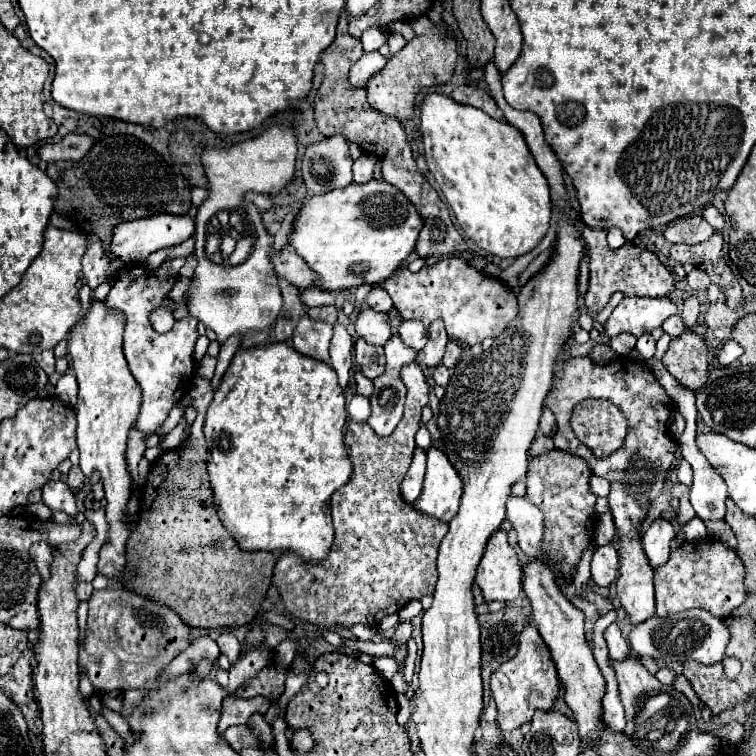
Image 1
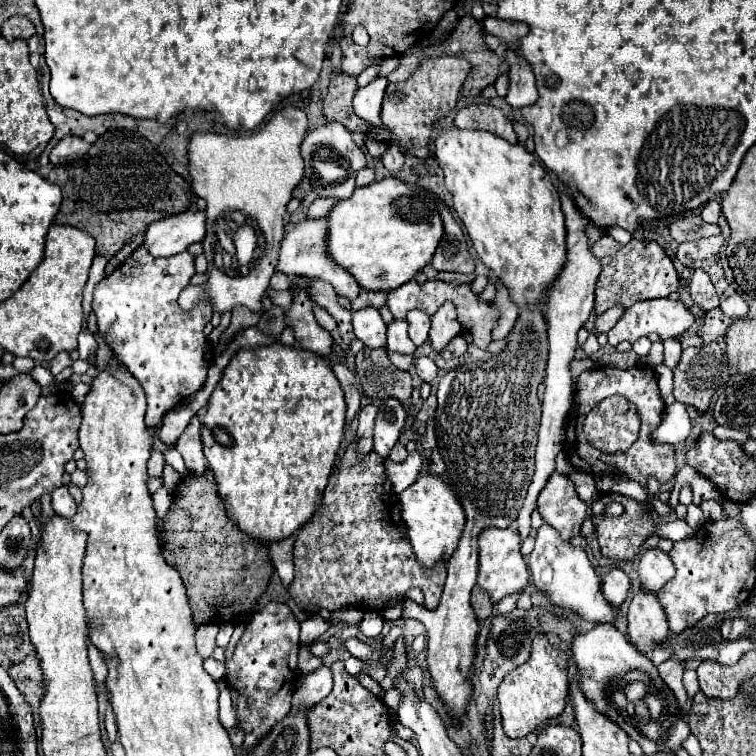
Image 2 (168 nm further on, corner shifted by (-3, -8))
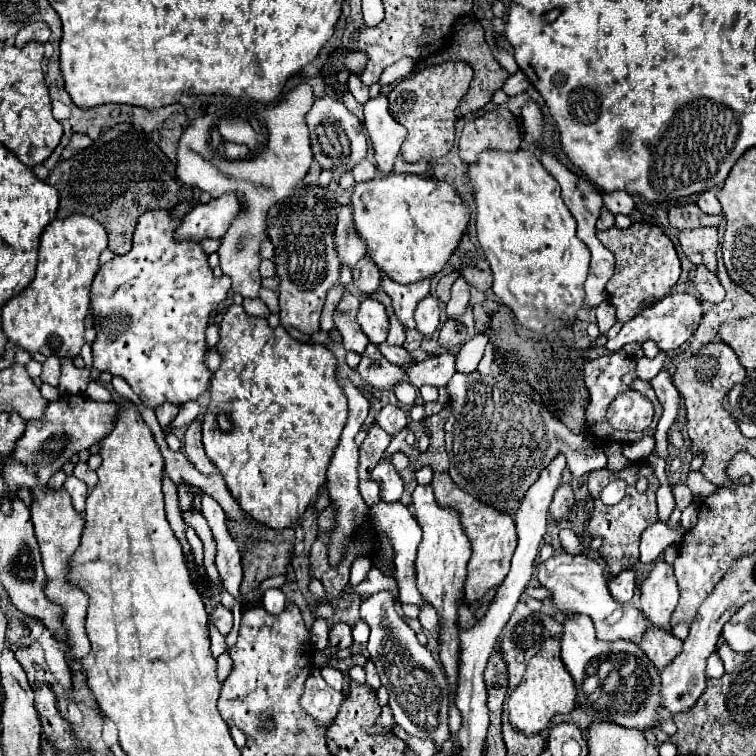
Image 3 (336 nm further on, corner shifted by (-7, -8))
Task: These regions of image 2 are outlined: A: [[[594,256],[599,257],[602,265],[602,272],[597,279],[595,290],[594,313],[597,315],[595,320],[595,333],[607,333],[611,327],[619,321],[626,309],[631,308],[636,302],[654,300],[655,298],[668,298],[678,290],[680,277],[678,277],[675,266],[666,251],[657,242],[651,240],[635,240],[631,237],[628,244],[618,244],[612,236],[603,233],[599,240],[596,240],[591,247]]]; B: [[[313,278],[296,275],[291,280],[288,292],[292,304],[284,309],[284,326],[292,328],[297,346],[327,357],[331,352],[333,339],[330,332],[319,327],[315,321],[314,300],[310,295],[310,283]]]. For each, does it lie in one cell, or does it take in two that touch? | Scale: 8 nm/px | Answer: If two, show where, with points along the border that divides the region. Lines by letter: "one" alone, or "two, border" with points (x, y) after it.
A: two, border (624, 310), (616, 304), (597, 315)
B: one

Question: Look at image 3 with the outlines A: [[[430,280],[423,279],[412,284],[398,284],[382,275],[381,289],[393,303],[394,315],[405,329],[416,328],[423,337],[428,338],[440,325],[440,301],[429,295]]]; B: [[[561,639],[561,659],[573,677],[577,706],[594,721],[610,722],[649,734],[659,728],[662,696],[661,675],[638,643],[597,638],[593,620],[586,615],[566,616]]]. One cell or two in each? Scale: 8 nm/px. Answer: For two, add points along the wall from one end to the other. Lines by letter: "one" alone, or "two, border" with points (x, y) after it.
A: two, border (428, 295), (413, 310), (413, 321), (416, 327)
B: one

